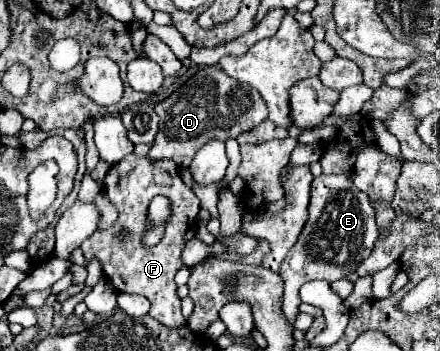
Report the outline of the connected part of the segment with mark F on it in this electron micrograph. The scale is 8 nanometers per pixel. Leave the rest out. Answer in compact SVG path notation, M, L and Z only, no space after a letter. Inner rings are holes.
M126 156L122 162L114 164L108 170L104 178L104 192L118 208L118 220L112 228L104 232L94 232L82 244L82 252L86 260L96 256L102 264L104 276L112 282L112 286L118 292L132 292L146 296L150 300L150 316L162 322L164 326L168 328L186 326L186 318L180 312L180 298L176 296L174 274L180 268L180 252L186 244L186 232L192 230L196 222L200 200L182 182L180 168L174 166L174 162L162 160L156 164L130 164L130 156ZM158 194L166 196L172 202L174 214L166 226L166 234L162 242L156 244L154 248L144 248L140 244L140 236L146 226L146 210L150 200Z

